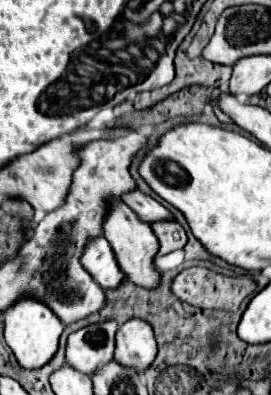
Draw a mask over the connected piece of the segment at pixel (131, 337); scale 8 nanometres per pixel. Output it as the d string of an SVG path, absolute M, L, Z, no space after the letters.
M141 318L127 320L117 330L115 360L123 366L133 366L143 372L157 356L157 342L149 322Z

